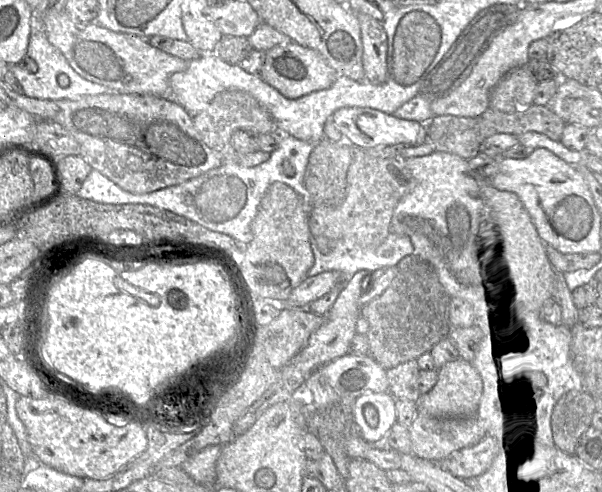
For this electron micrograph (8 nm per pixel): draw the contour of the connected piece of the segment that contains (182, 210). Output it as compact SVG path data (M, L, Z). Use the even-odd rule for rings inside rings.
M280 134L278 147L267 161L257 166L243 167L235 163L223 163L220 167L181 184L145 194L133 194L123 190L100 171L93 169L76 195L104 204L143 204L158 207L210 230L227 234L238 242L249 244L253 239L251 223L265 192L272 183L277 181L285 183L310 202L309 193L304 186L304 173L313 148L312 143L299 140L290 134Z

